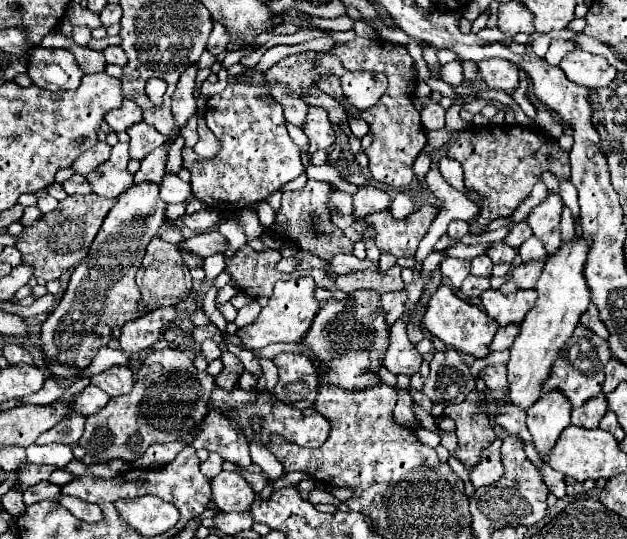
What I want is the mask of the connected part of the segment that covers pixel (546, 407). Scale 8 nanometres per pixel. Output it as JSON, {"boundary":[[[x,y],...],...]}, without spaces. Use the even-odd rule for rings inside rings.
{"boundary":[[[548,391],[548,395],[542,395],[542,399],[528,409],[526,423],[540,455],[550,453],[556,439],[570,423],[570,411],[572,405],[560,395],[560,391]]]}

